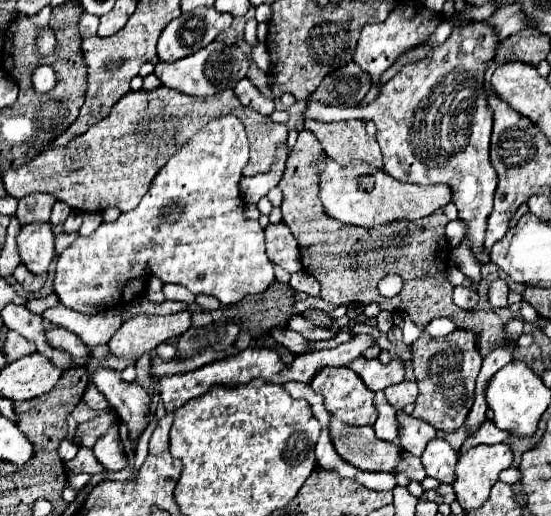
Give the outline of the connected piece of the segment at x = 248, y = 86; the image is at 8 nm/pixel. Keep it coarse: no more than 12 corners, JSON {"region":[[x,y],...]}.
{"region":[[247,77],[233,91],[243,105],[261,115],[271,115],[267,99]]}

